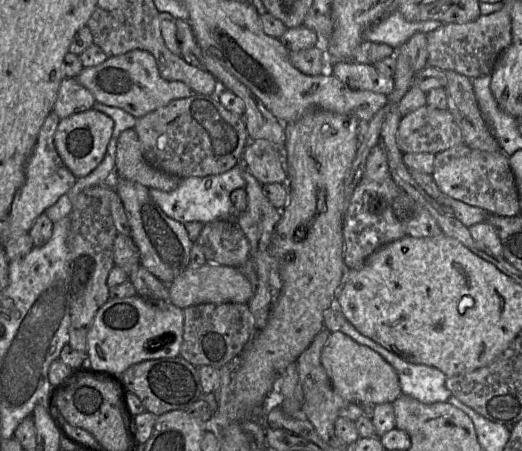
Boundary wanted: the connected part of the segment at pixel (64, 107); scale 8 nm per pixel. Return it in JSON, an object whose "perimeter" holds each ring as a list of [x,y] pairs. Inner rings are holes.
{"perimeter":[[[65,77],[60,85],[52,112],[60,119],[64,119],[94,108],[95,103],[96,99],[89,89],[80,84],[76,78]]]}

